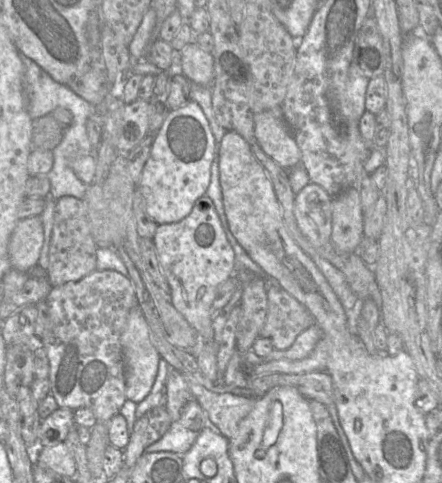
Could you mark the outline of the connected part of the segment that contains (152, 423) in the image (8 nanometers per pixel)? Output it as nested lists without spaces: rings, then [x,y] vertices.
[[[164,406],[155,407],[138,418],[130,432],[129,443],[123,449],[124,466],[133,467],[145,449],[161,439],[172,423]]]

